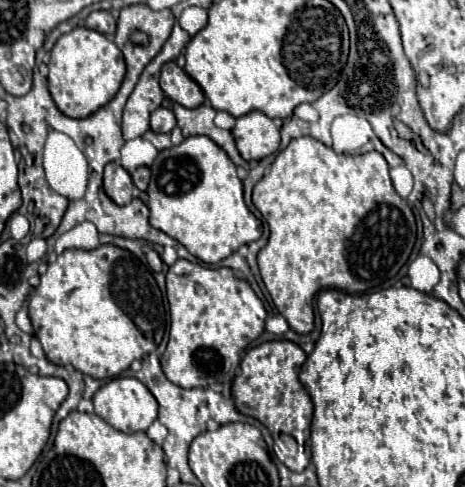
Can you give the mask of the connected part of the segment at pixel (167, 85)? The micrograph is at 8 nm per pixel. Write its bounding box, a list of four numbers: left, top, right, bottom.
[161,63,205,109]

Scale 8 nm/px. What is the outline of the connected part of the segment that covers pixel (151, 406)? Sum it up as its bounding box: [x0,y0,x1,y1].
[93,377,159,433]

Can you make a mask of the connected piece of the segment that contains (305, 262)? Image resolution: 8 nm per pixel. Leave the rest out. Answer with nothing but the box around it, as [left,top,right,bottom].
[253,137,415,333]

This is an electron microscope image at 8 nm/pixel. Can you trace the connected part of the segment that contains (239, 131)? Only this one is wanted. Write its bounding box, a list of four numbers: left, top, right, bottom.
[231,111,279,161]

